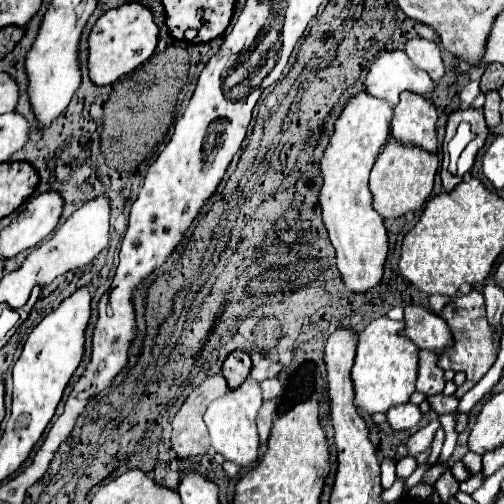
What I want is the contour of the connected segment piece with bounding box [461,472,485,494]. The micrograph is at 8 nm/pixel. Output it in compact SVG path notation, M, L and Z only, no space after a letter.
M479 472L479 474L475 474L475 476L471 476L469 480L465 480L465 482L461 482L461 490L463 492L467 492L467 494L473 494L481 484L483 484L483 472Z

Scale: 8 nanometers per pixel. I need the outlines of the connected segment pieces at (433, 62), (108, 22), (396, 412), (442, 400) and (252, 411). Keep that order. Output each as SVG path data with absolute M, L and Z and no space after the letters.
M411 38L405 46L405 52L411 58L411 62L417 68L429 72L429 76L435 82L439 82L445 76L445 64L441 58L441 50L435 42L429 42L425 38Z
M129 2L119 8L107 10L93 26L89 36L89 78L97 86L115 82L117 78L133 72L147 62L159 42L159 26L151 8L139 2Z
M411 402L403 404L403 406L397 406L397 408L393 408L393 410L387 412L387 422L395 430L413 428L413 426L417 426L419 420L421 420L421 410L419 410L419 406L411 404Z
M433 396L433 398L427 398L429 400L429 404L431 404L431 408L439 414L439 416L443 416L443 414L451 414L451 412L455 412L457 406L459 406L459 400L455 398L455 396Z
M247 378L239 388L229 390L225 396L209 404L205 412L205 424L209 428L211 446L223 454L225 460L235 462L239 468L251 468L259 462L259 436L255 416L261 408L261 388L253 378Z

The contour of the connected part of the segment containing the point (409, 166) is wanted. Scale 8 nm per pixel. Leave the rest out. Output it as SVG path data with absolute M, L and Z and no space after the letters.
M395 140L387 142L387 148L379 154L373 170L371 170L371 192L375 200L375 210L383 218L399 218L407 212L417 212L423 208L433 190L433 180L439 168L439 158L435 154L425 152L423 148L407 148L405 144L397 144Z

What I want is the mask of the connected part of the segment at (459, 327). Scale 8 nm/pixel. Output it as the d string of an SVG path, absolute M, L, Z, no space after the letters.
M471 290L465 296L457 296L439 314L445 316L445 320L449 320L449 328L453 328L453 336L457 336L457 344L453 352L441 352L438 366L445 371L451 369L456 373L465 372L467 380L479 382L497 358L497 354L493 352L493 340L497 340L497 334L493 332L493 326L489 326L487 322L483 294L477 290Z

